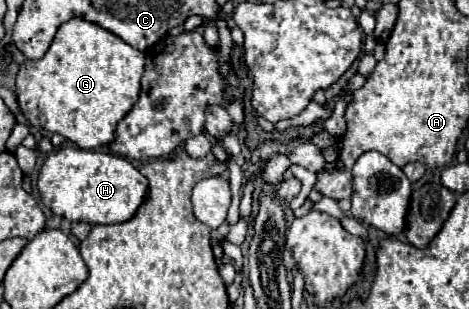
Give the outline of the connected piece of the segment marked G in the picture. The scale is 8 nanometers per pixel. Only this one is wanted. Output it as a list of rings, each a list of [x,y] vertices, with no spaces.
[[[85,18],[61,24],[51,48],[39,60],[25,60],[17,74],[17,100],[29,126],[61,134],[79,148],[93,150],[115,138],[117,122],[139,98],[145,56],[113,32]]]

